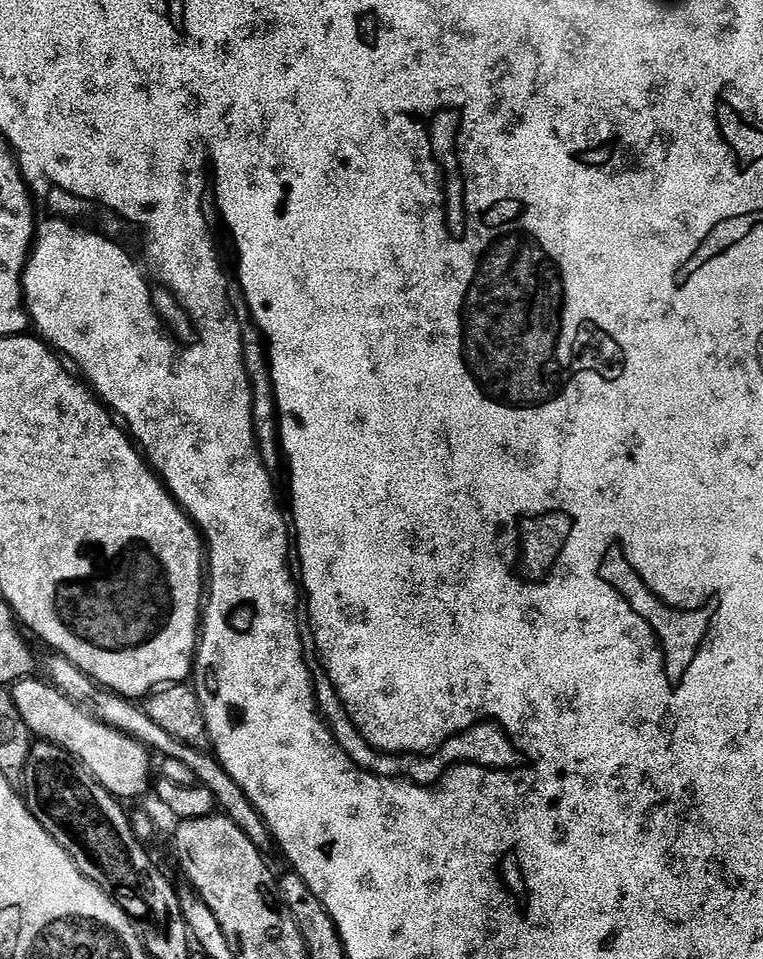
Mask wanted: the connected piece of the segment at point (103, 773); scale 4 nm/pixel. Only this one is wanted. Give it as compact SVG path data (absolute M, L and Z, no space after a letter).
M36 679L18 680L11 685L10 691L14 706L18 706L18 714L22 714L22 722L26 722L37 741L65 748L111 796L121 802L136 800L147 788L149 791L154 780L154 756L149 749L117 728L95 720L90 713L66 699L47 679Z

